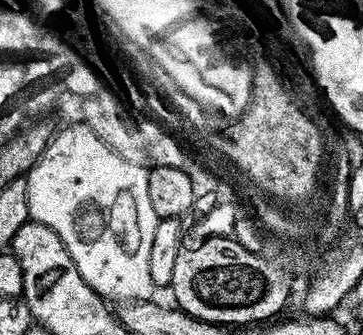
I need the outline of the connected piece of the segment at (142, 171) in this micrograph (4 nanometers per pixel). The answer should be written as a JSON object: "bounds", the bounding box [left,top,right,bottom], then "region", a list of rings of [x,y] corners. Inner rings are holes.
{"bounds":[25,124,158,303],"region":[[[75,124],[75,126],[66,126],[62,131],[55,133],[51,137],[50,143],[44,148],[44,152],[39,156],[38,163],[32,167],[29,174],[25,175],[26,187],[28,188],[28,208],[30,209],[31,219],[35,222],[44,222],[47,226],[51,226],[53,230],[57,230],[59,236],[64,240],[64,244],[69,248],[72,260],[76,264],[76,268],[80,272],[80,276],[86,281],[97,294],[102,295],[107,300],[113,300],[115,303],[123,302],[148,302],[151,301],[152,295],[155,293],[156,287],[152,284],[152,276],[148,276],[148,251],[152,249],[152,236],[156,236],[156,224],[158,223],[158,213],[152,208],[152,200],[148,200],[148,176],[150,170],[140,164],[128,164],[128,160],[124,160],[120,156],[116,156],[116,152],[112,152],[112,148],[108,148],[108,144],[104,144],[104,140],[100,140],[95,136],[87,126]],[[90,212],[98,213],[98,219],[95,220],[94,226],[86,223],[86,217]]]}

